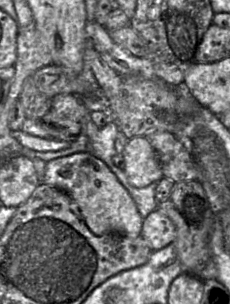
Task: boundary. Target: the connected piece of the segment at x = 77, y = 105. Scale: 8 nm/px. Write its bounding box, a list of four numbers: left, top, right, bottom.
[41,94,91,135]

